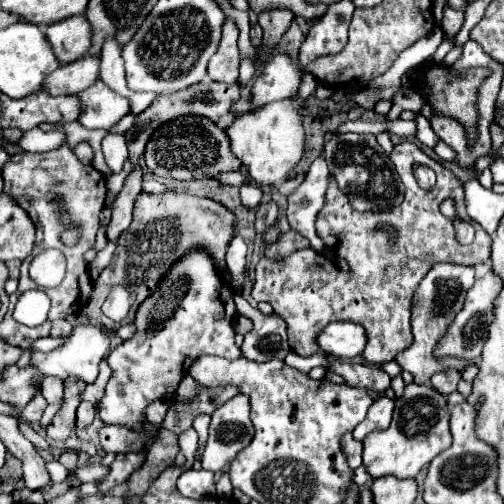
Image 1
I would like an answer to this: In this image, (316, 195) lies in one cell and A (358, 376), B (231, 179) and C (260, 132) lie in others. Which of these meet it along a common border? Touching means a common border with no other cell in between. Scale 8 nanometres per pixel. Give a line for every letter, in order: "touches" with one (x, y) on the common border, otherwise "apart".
A: touches (320, 211)
B: apart
C: touches (296, 187)

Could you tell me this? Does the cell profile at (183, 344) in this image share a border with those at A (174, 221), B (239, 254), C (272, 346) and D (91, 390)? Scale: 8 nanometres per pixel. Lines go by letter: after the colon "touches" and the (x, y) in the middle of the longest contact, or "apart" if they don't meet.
A: touches (177, 260)
B: touches (232, 286)
C: touches (234, 303)
D: touches (107, 380)

